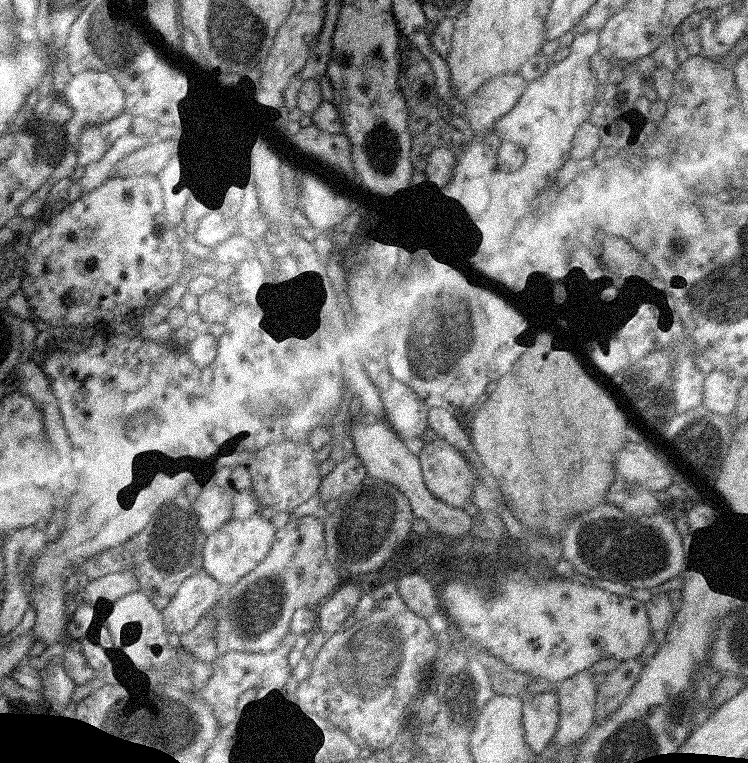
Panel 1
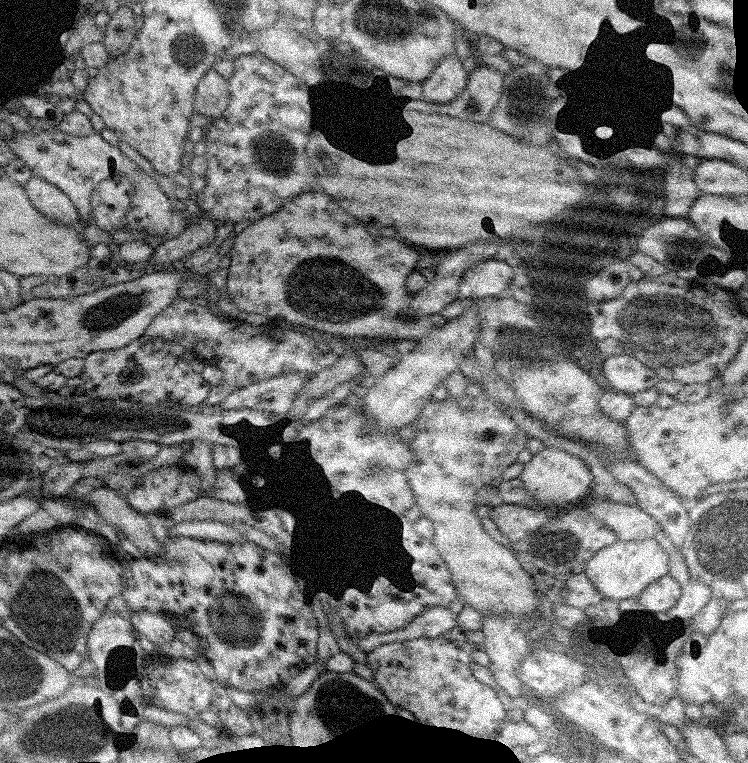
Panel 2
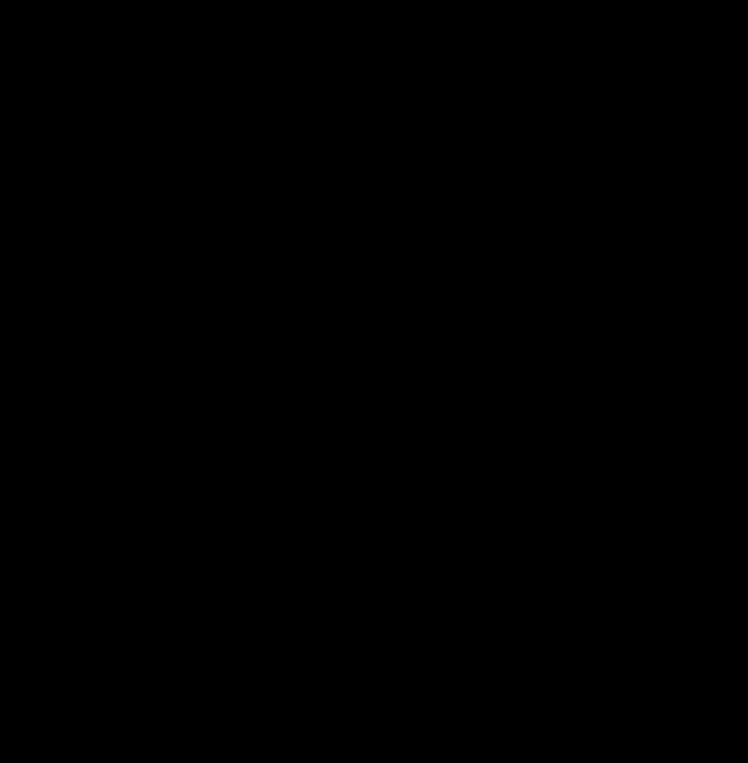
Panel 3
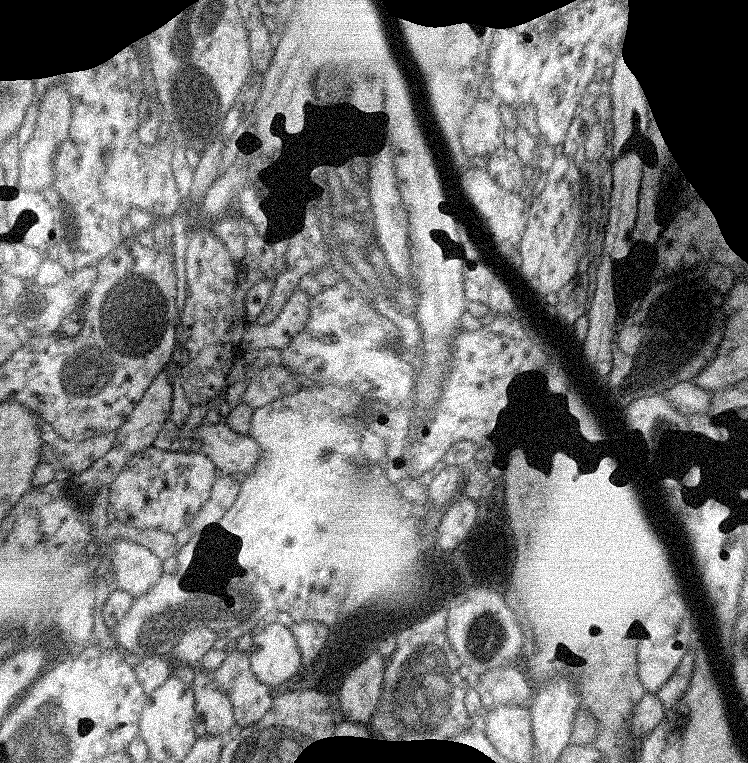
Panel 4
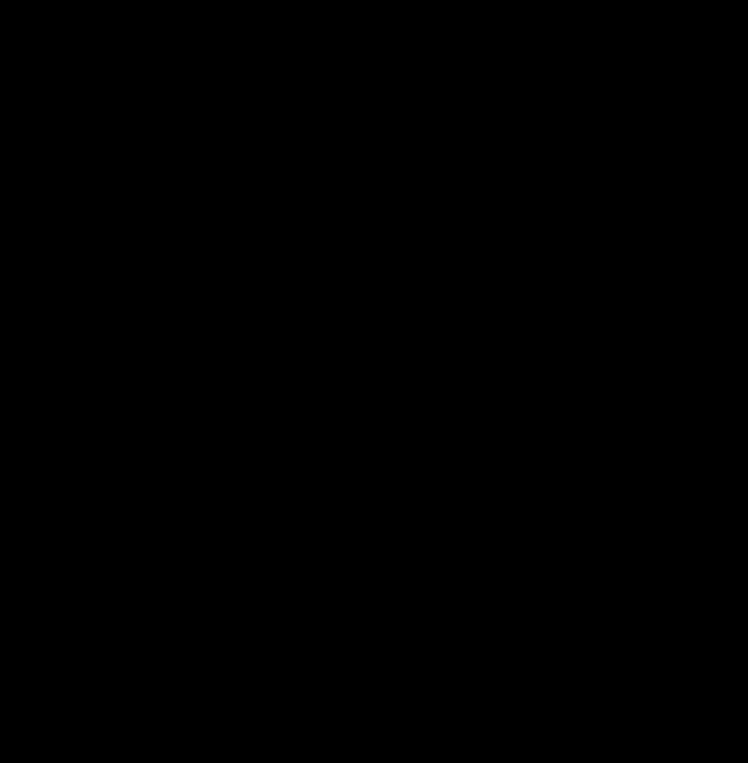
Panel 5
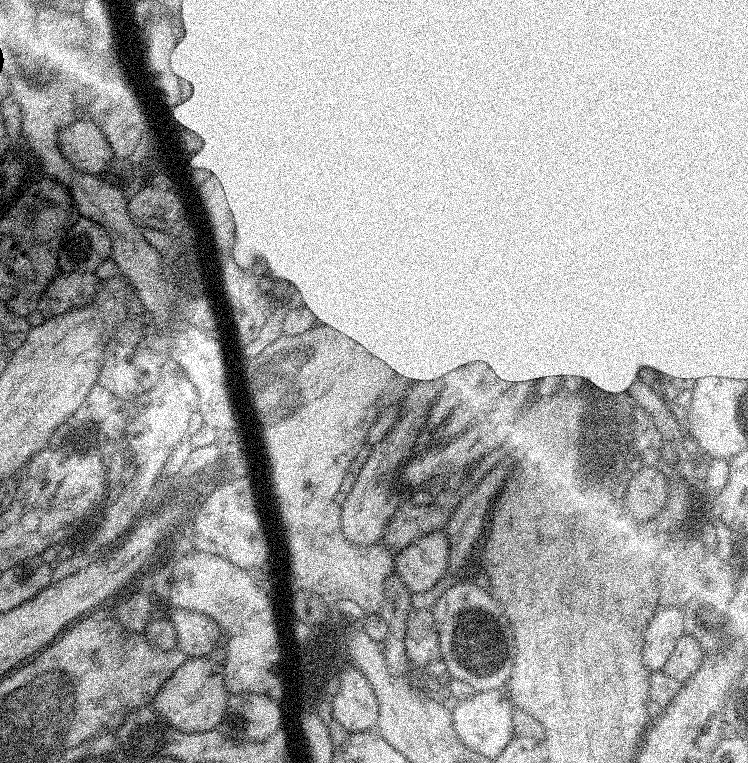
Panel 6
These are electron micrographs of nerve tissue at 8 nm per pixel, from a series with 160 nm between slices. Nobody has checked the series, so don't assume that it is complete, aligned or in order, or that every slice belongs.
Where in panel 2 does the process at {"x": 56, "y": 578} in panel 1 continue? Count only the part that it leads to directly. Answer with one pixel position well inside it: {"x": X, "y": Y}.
{"x": 464, "y": 447}

